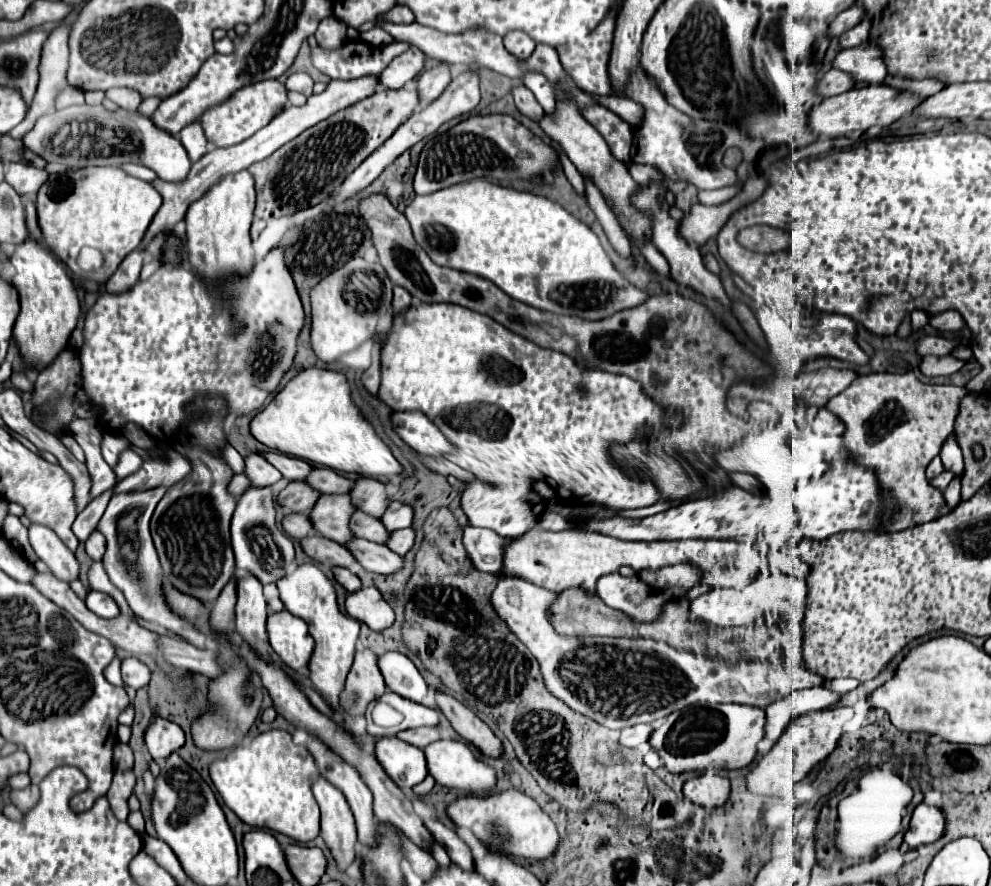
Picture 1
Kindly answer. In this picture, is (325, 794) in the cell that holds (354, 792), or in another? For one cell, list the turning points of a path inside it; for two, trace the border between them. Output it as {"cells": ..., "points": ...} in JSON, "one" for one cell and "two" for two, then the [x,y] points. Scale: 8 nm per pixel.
{"cells":"two","points":[[321,776],[334,785],[334,787],[337,787],[346,798],[352,810],[352,815],[354,815],[357,827],[357,840],[361,849]]}

